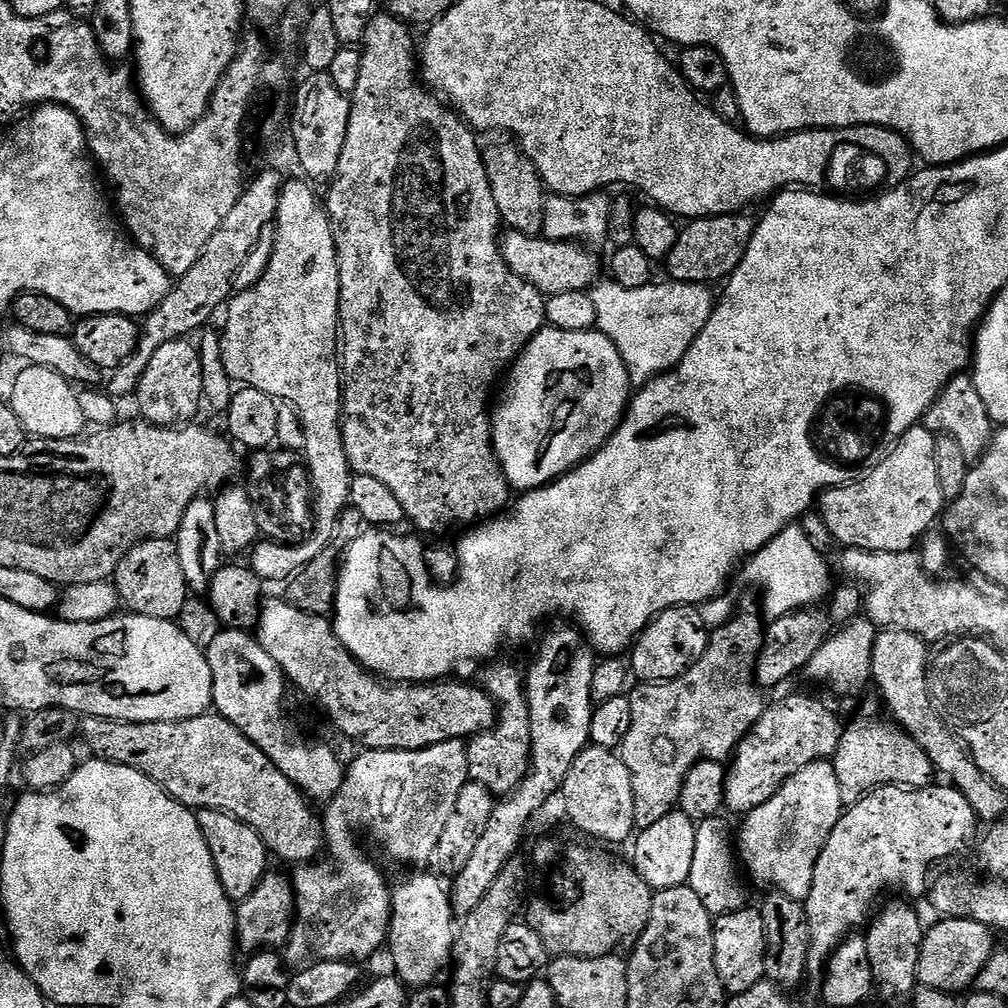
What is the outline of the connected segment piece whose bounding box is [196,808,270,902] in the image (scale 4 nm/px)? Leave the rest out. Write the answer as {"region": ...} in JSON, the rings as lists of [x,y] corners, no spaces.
{"region":[[[199,809],[196,812],[196,821],[206,838],[206,846],[212,855],[218,882],[222,882],[224,893],[233,902],[250,898],[250,894],[254,894],[258,882],[262,882],[264,873],[270,868],[270,853],[262,838],[258,838],[258,834],[250,830],[250,826],[238,822],[238,818],[222,814],[218,810]]]}

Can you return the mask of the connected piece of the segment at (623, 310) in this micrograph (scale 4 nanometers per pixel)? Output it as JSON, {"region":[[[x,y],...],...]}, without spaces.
{"region":[[[611,278],[604,279],[591,289],[594,310],[598,314],[596,328],[603,336],[610,338],[618,354],[622,354],[622,362],[628,371],[629,381],[633,385],[643,386],[663,372],[673,371],[710,318],[714,307],[713,289],[707,284],[683,284],[670,279],[665,279],[664,284],[653,282],[641,288],[627,288]]]}

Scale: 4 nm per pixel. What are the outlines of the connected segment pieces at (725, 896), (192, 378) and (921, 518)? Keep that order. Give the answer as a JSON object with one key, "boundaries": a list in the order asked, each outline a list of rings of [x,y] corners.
{"boundaries":[[[[717,814],[697,823],[694,857],[687,885],[701,899],[707,912],[713,917],[737,912],[747,905],[746,892],[738,876],[738,858],[734,845],[734,834],[723,815]]],[[[188,338],[166,342],[166,346],[158,346],[158,350],[154,350],[154,358],[150,358],[150,362],[147,363],[134,393],[136,408],[140,411],[137,413],[148,423],[159,428],[175,428],[197,419],[196,411],[202,408],[203,399],[204,383],[199,347]]],[[[922,426],[906,430],[906,434],[902,434],[900,441],[893,446],[892,453],[867,476],[819,493],[820,517],[826,522],[837,545],[871,552],[911,552],[921,543],[922,537],[931,529],[928,527],[941,519],[946,508],[942,486],[938,486],[938,466],[934,466],[936,437],[936,433]]]]}

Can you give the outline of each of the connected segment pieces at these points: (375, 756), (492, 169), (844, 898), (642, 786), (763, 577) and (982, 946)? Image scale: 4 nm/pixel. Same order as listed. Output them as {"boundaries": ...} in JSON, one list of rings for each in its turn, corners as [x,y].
{"boundaries":[[[[451,740],[450,742],[438,742],[438,746],[426,746],[422,750],[364,750],[359,753],[361,756],[357,758],[356,761],[351,765],[350,763],[347,765],[344,781],[342,782],[342,786],[336,790],[336,795],[332,797],[331,800],[327,801],[326,807],[328,808],[325,812],[322,812],[322,823],[324,825],[324,843],[326,845],[326,857],[328,856],[328,861],[325,864],[320,864],[321,862],[307,862],[302,863],[295,869],[294,872],[291,873],[290,879],[292,881],[292,890],[294,893],[294,919],[292,922],[292,932],[288,935],[287,944],[283,945],[282,955],[284,957],[285,965],[291,966],[293,964],[293,969],[299,970],[315,961],[318,960],[351,960],[353,962],[365,962],[364,960],[368,960],[372,955],[375,954],[376,951],[381,947],[382,949],[385,947],[387,938],[388,938],[388,926],[392,923],[392,888],[390,887],[390,883],[388,884],[388,880],[383,876],[382,873],[379,872],[378,869],[375,868],[374,865],[368,861],[368,856],[366,853],[360,849],[360,844],[356,841],[356,827],[361,824],[362,827],[368,828],[368,832],[373,836],[374,839],[377,840],[378,843],[381,844],[382,847],[385,848],[386,851],[389,852],[390,855],[393,856],[394,859],[397,860],[400,864],[420,864],[416,866],[428,866],[433,863],[434,857],[436,855],[436,851],[438,850],[438,838],[442,838],[442,830],[446,827],[446,822],[450,818],[450,814],[454,814],[454,805],[458,802],[458,794],[462,794],[462,790],[464,787],[470,783],[468,779],[468,749],[466,747],[465,741],[462,740]]],[[[515,143],[496,144],[493,148],[485,147],[482,155],[486,174],[490,178],[490,194],[494,194],[494,203],[498,205],[501,221],[511,231],[527,236],[540,236],[544,230],[544,205],[546,189],[534,162],[525,156]]],[[[885,784],[866,793],[840,817],[838,826],[834,826],[818,858],[818,866],[814,866],[814,882],[806,901],[808,927],[812,929],[812,945],[808,948],[809,977],[819,977],[828,963],[828,957],[836,951],[844,937],[853,935],[854,930],[863,929],[869,923],[874,912],[872,903],[879,898],[880,888],[897,888],[900,891],[897,893],[908,898],[920,896],[924,891],[927,893],[928,867],[958,855],[971,842],[978,818],[970,802],[966,802],[957,788],[936,787],[900,788],[897,784]]],[[[737,611],[732,619],[727,620],[722,627],[715,629],[708,637],[706,654],[702,654],[702,658],[698,658],[698,662],[694,662],[694,666],[690,666],[690,670],[686,670],[686,674],[682,674],[673,680],[666,680],[663,684],[645,684],[640,682],[635,685],[637,688],[633,692],[629,691],[627,693],[632,717],[630,718],[630,730],[626,730],[626,738],[619,746],[618,755],[621,762],[626,766],[626,770],[630,770],[630,786],[634,786],[634,814],[636,815],[637,829],[646,829],[661,821],[666,815],[670,815],[680,803],[682,782],[686,778],[688,771],[700,760],[727,761],[735,753],[736,747],[740,745],[741,738],[756,725],[758,718],[762,718],[766,707],[766,699],[764,700],[765,693],[760,685],[756,683],[756,655],[760,653],[764,645],[766,624],[762,619],[761,613],[759,611],[756,612]]],[[[799,523],[789,524],[784,528],[770,543],[762,550],[758,550],[755,556],[751,557],[743,565],[744,576],[756,588],[764,591],[764,608],[762,612],[769,621],[782,618],[791,612],[807,610],[821,603],[820,599],[827,597],[830,592],[828,588],[828,564],[825,553],[814,550],[814,546],[810,546],[810,541],[806,539],[806,534],[802,534]]],[[[940,918],[937,921],[933,928],[929,927],[924,933],[924,941],[918,954],[916,978],[925,989],[960,994],[963,988],[971,989],[975,985],[977,974],[992,957],[994,932],[973,920]]]]}

